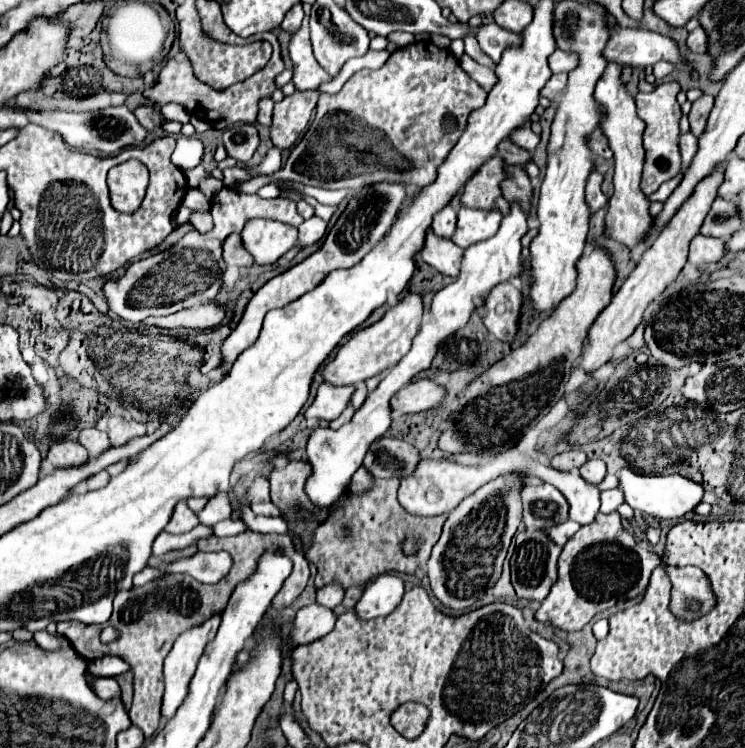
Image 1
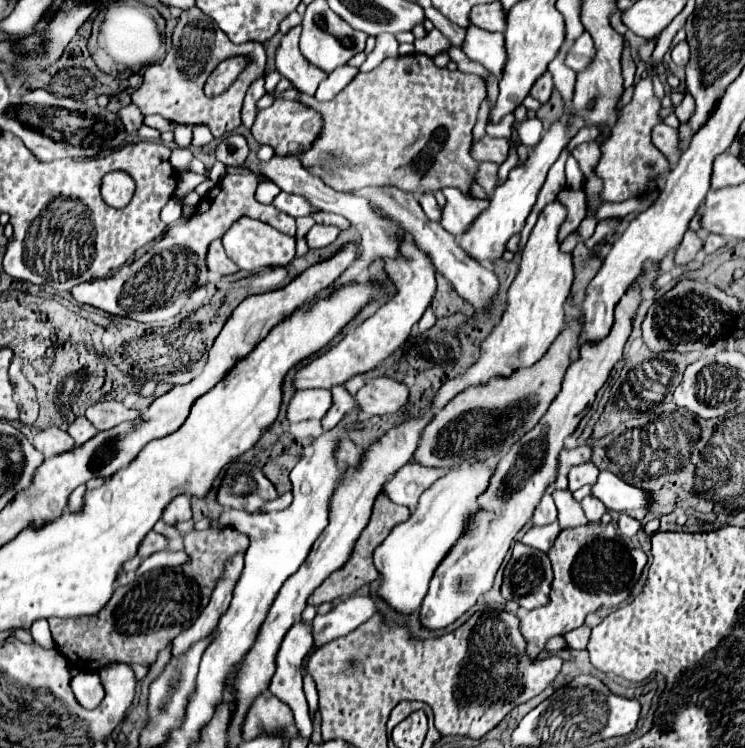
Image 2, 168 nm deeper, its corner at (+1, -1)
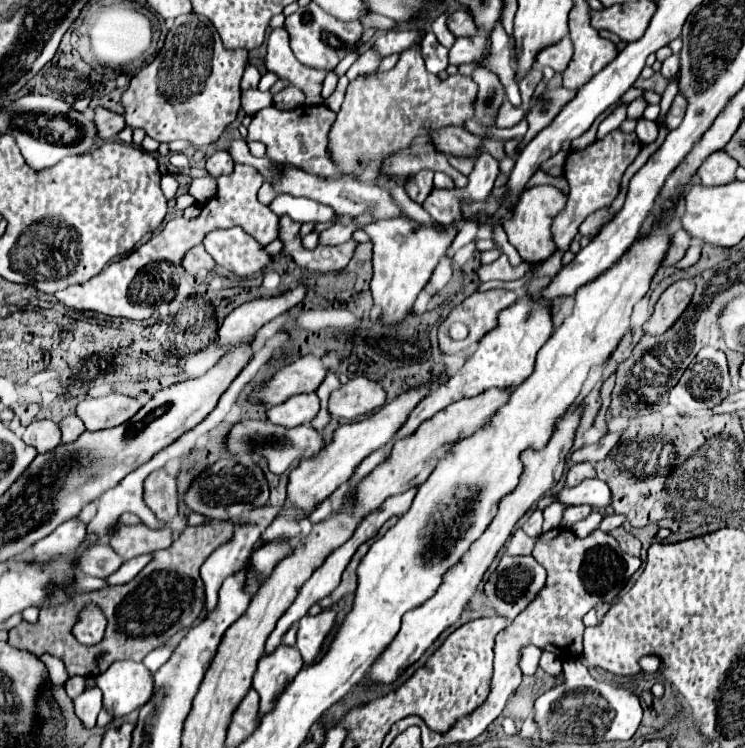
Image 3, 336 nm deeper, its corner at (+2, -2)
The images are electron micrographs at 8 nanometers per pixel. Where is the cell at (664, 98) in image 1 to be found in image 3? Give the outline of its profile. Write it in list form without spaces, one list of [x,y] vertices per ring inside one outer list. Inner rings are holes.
[[[620,129],[610,131],[604,139],[594,141],[592,145],[588,145],[586,149],[580,151],[570,151],[566,165],[564,165],[564,175],[570,183],[570,193],[568,193],[568,205],[566,209],[554,219],[554,241],[558,249],[568,251],[570,241],[576,235],[576,229],[580,227],[580,223],[594,211],[602,209],[602,207],[610,207],[610,203],[618,197],[620,193],[620,183],[624,177],[624,171],[628,169],[628,165],[632,165],[632,161],[638,157],[638,153],[642,151],[642,141],[638,139],[638,135],[634,131],[624,133]]]

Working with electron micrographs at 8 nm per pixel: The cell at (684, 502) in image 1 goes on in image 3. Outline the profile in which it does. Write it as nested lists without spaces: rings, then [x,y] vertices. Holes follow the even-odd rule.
[[[586,479],[576,487],[564,487],[558,491],[558,501],[566,505],[594,505],[596,509],[608,509],[612,505],[610,487],[600,479]]]

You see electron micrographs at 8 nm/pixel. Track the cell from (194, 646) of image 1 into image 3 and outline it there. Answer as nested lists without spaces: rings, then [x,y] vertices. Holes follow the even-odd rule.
[[[238,525],[234,527],[234,537],[226,545],[218,547],[202,565],[200,577],[206,587],[206,613],[218,603],[218,589],[222,581],[248,565],[248,559],[254,553],[256,543],[260,541],[262,531],[256,525]]]

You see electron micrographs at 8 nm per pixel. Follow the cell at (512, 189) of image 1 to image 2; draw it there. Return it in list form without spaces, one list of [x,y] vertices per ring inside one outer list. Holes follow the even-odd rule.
[[[479,164],[477,172],[475,172],[475,178],[477,178],[477,184],[483,186],[483,190],[487,194],[491,194],[495,190],[495,184],[497,184],[497,164]]]

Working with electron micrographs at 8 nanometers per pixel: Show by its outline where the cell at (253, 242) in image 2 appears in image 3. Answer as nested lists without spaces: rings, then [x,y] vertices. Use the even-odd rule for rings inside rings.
[[[216,229],[204,237],[206,251],[214,261],[238,277],[250,277],[272,265],[266,245],[258,245],[244,229]]]

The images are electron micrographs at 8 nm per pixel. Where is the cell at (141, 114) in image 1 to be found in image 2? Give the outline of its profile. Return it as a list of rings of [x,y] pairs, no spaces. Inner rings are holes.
[[[133,104],[121,108],[121,110],[119,110],[119,118],[121,118],[121,122],[123,122],[127,134],[135,134],[137,128],[143,124],[143,116],[141,116],[139,110],[133,108]]]

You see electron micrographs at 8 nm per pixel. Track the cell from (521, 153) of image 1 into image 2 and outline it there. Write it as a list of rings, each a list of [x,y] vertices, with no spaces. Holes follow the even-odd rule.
[[[483,136],[481,140],[473,142],[471,146],[471,156],[477,162],[497,162],[501,164],[507,158],[509,152],[509,142],[503,138],[491,138]]]

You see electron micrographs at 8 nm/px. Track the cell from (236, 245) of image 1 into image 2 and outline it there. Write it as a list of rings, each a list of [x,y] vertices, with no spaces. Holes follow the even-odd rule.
[[[213,240],[207,248],[207,268],[209,272],[217,272],[217,274],[235,274],[239,270],[235,268],[235,264],[231,264],[231,260],[227,260],[219,240]]]

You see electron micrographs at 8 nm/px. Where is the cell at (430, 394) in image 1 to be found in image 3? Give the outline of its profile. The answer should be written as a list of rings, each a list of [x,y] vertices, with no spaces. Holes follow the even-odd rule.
[[[358,375],[330,395],[328,411],[336,419],[340,417],[356,419],[360,415],[380,409],[384,403],[386,403],[384,387],[374,379]]]

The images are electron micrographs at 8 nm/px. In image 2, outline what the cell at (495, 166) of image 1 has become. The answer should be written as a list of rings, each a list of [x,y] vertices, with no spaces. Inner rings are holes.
[[[425,54],[386,58],[375,70],[357,74],[331,102],[319,102],[313,96],[299,94],[298,101],[321,112],[325,126],[323,136],[309,152],[301,156],[303,166],[319,176],[327,186],[395,186],[411,194],[435,192],[445,186],[455,186],[469,194],[469,184],[479,162],[471,160],[469,148],[473,142],[473,126],[477,120],[479,106],[485,98],[483,80],[475,74],[465,72],[441,72],[433,59]],[[333,158],[343,162],[327,170],[327,160]]]

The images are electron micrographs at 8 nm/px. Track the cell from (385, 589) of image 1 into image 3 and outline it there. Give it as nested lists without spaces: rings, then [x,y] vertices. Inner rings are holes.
[[[324,609],[316,617],[306,615],[306,617],[300,619],[296,647],[302,653],[304,665],[312,665],[314,663],[314,659],[318,657],[318,653],[322,649],[322,643],[326,641],[328,633],[332,631],[334,623],[336,623],[336,611],[334,609]]]

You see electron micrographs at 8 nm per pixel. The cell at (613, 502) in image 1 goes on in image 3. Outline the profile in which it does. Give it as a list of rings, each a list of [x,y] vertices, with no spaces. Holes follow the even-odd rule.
[[[590,505],[568,507],[568,509],[564,511],[564,517],[562,517],[562,523],[560,523],[560,527],[566,527],[566,529],[570,529],[574,523],[578,523],[578,521],[586,519],[590,513],[592,513],[592,507],[590,507]]]

